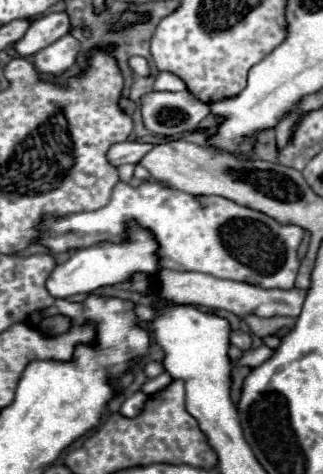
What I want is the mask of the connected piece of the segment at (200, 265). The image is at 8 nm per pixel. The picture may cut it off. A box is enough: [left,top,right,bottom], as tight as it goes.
[38,182,304,288]

